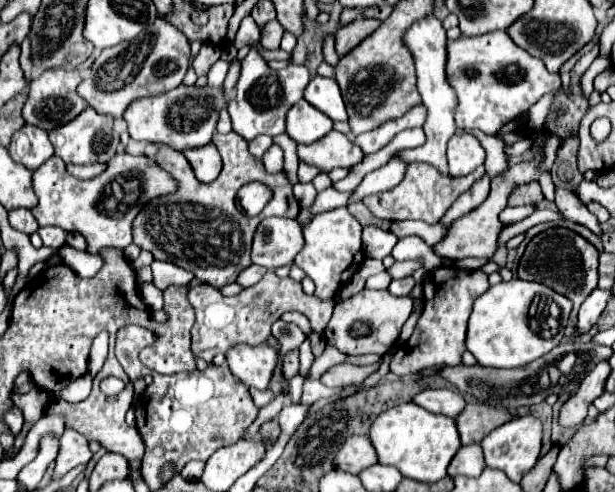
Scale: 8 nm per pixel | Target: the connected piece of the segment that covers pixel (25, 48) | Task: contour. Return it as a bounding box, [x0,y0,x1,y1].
[19,38,33,82]

